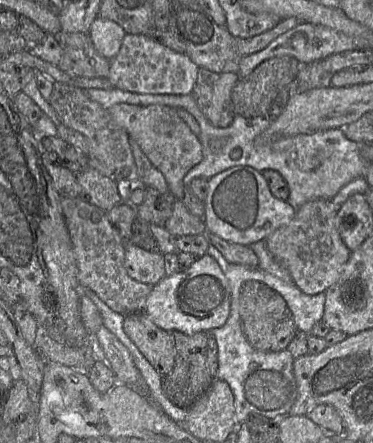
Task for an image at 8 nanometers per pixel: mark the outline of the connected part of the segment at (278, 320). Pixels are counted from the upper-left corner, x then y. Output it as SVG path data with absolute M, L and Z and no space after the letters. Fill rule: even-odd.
M249 281L243 285L239 314L244 336L249 344L259 351L285 350L298 332L292 314L282 296L256 281Z

